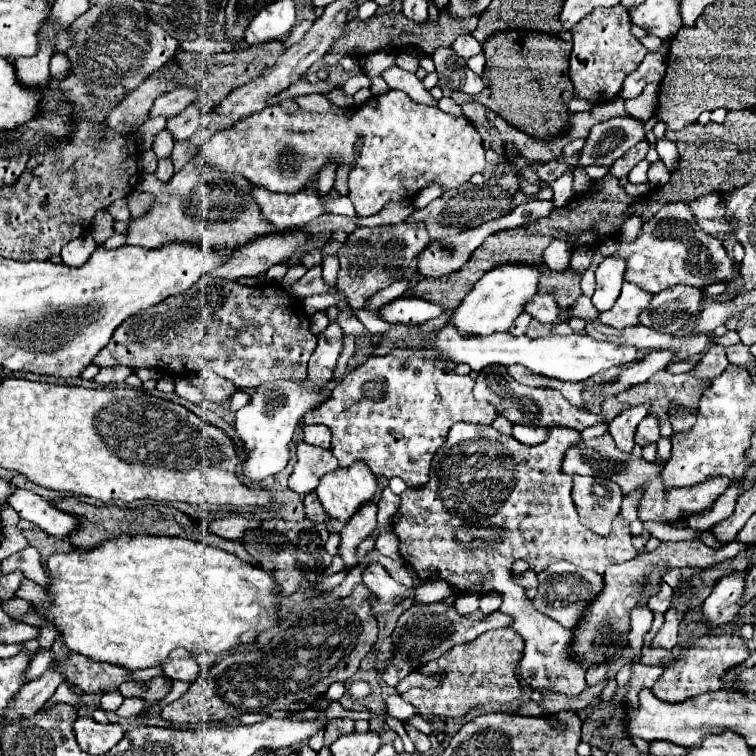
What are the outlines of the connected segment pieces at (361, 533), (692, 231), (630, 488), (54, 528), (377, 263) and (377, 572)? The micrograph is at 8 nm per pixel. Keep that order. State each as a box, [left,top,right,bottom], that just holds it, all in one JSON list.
[[338,502,378,568],[616,202,740,294],[562,432,732,524],[8,488,76,538],[338,222,430,310],[362,562,408,616]]

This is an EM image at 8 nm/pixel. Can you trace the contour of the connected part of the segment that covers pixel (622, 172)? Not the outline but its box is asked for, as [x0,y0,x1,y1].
[608,140,648,178]

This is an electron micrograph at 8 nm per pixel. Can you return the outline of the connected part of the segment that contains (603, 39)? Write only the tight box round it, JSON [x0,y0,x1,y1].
[570,6,646,104]

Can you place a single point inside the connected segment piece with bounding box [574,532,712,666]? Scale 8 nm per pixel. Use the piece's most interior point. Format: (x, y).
(608, 622)

